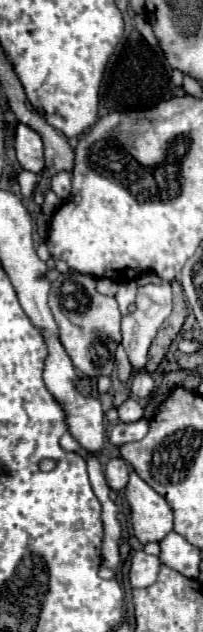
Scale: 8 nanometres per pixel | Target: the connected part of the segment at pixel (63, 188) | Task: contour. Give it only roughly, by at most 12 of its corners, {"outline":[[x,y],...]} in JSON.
{"outline":[[71,172],[53,176],[51,190],[67,200],[71,196]]}

